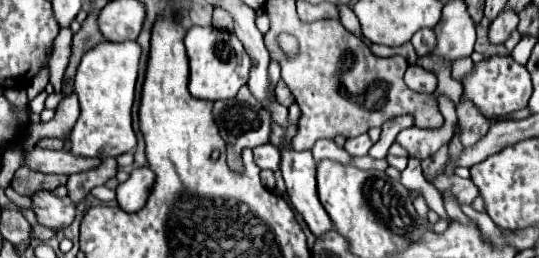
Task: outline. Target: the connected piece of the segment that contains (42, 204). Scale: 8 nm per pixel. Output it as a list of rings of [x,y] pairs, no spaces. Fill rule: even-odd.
[[[38,191],[34,193],[32,203],[40,225],[46,225],[56,231],[58,227],[68,227],[74,221],[76,207],[68,197],[58,199],[50,191]]]

